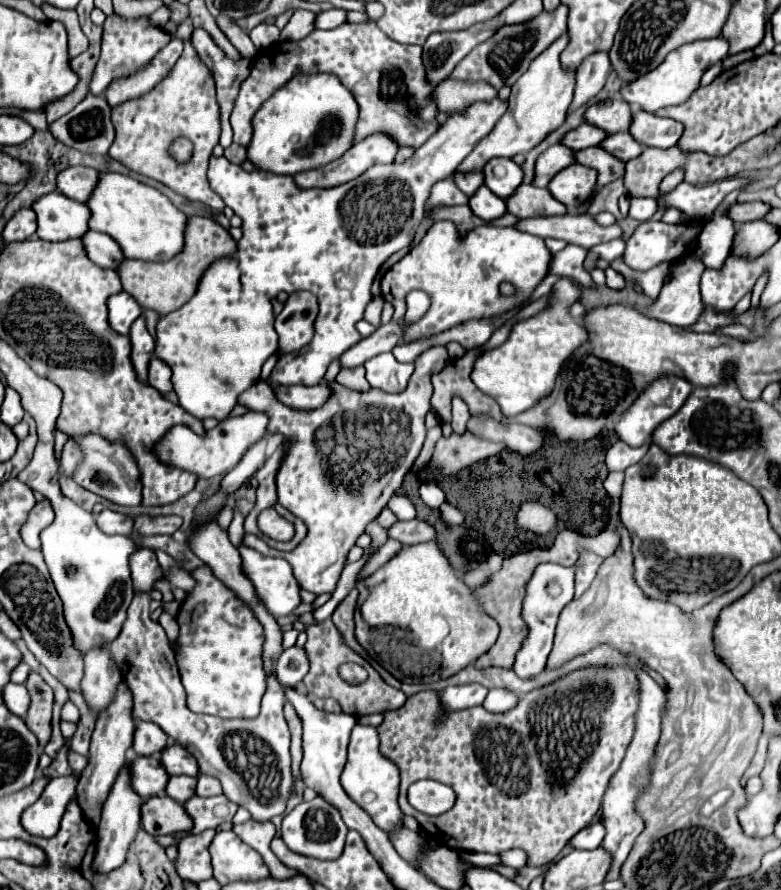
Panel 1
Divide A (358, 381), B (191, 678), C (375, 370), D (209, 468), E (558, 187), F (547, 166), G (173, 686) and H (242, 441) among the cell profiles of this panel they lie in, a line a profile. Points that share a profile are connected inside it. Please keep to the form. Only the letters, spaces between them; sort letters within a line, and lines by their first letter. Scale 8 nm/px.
A
B
C
D H
E
F
G

